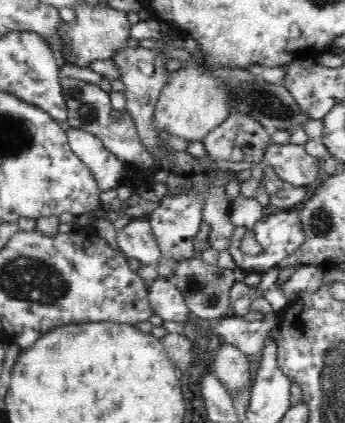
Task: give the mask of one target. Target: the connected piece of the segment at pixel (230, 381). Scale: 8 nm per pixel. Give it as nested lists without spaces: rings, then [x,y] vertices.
[[[222,342],[217,348],[217,357],[211,371],[232,397],[241,392],[248,384],[248,380],[252,380],[252,373],[248,373],[250,370],[252,370],[250,359],[237,346]]]

